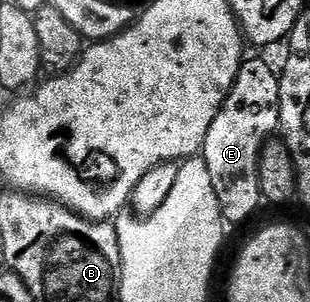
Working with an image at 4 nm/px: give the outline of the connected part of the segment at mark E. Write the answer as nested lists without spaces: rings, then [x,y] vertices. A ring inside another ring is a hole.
[[[243,59],[240,70],[236,74],[236,82],[230,87],[222,109],[212,118],[212,126],[208,126],[208,134],[204,138],[201,158],[208,162],[208,174],[212,177],[212,187],[216,189],[216,198],[220,202],[222,219],[227,225],[242,224],[258,207],[263,207],[264,201],[260,190],[260,154],[267,140],[271,139],[270,128],[277,129],[280,121],[280,76],[262,60]]]

